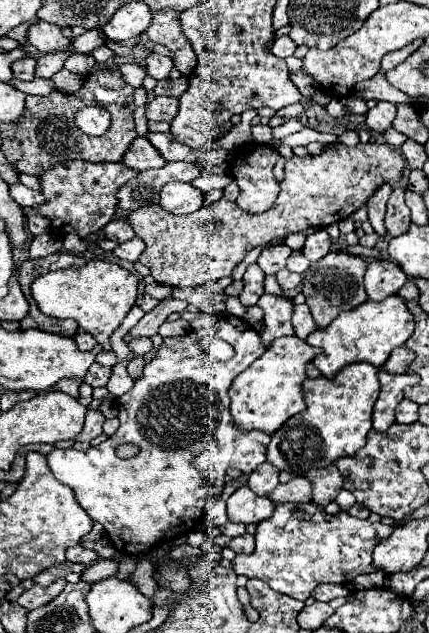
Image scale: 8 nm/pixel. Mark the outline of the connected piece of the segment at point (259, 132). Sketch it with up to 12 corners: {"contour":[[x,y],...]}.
{"contour":[[258,124],[251,133],[256,143],[268,144],[273,139],[271,127]]}

